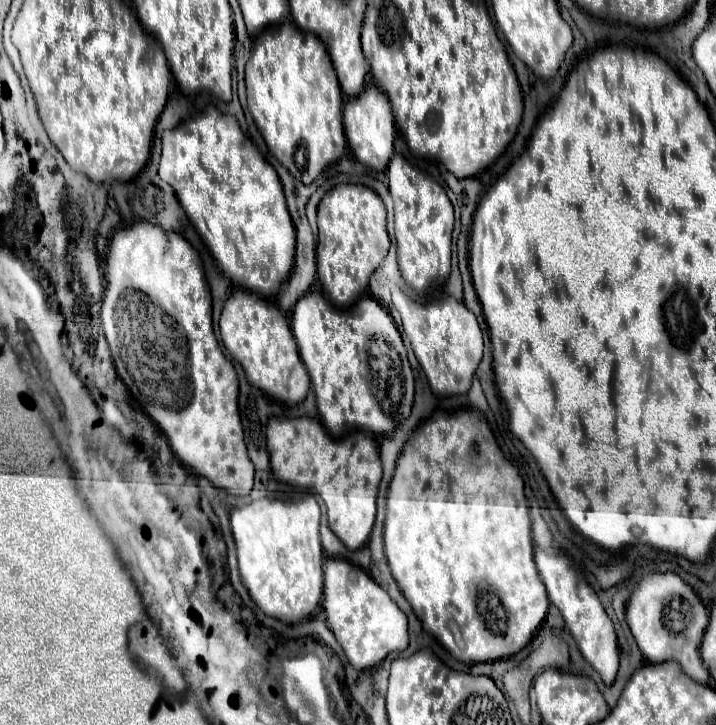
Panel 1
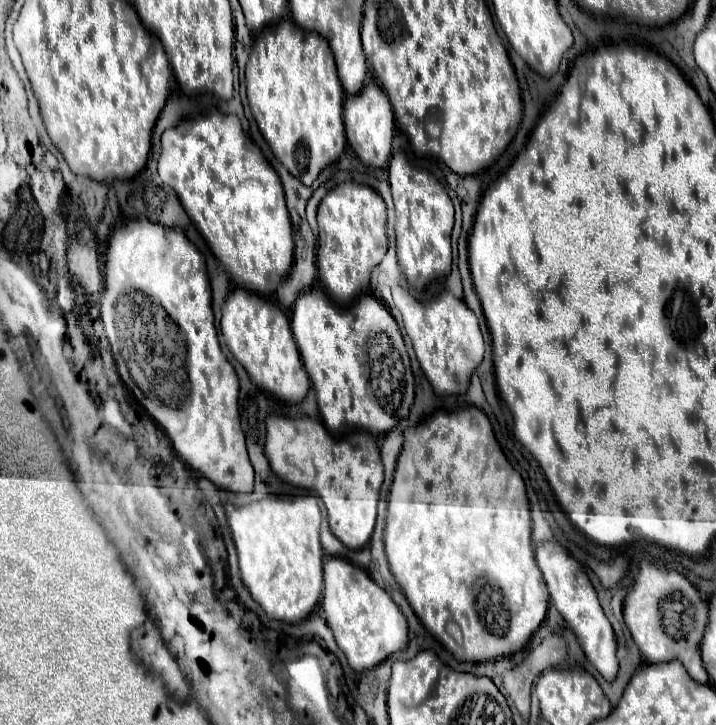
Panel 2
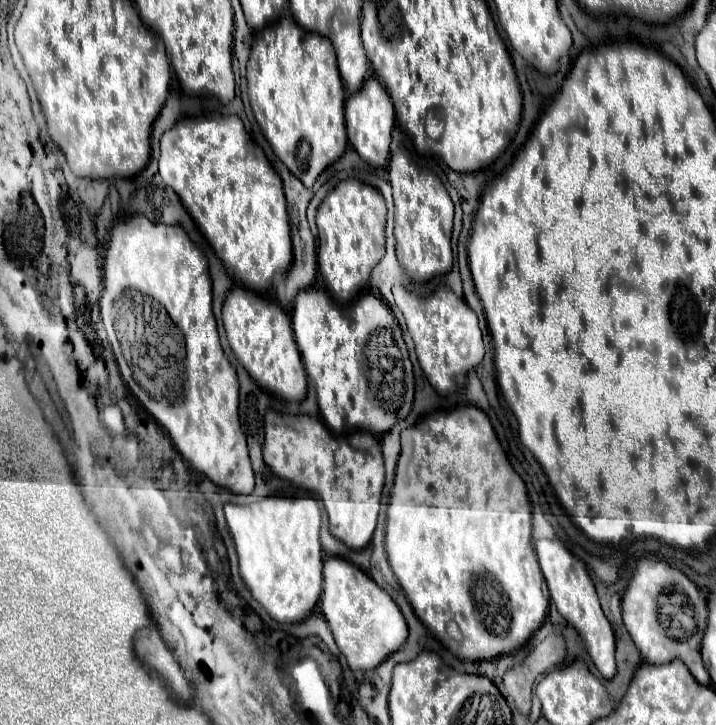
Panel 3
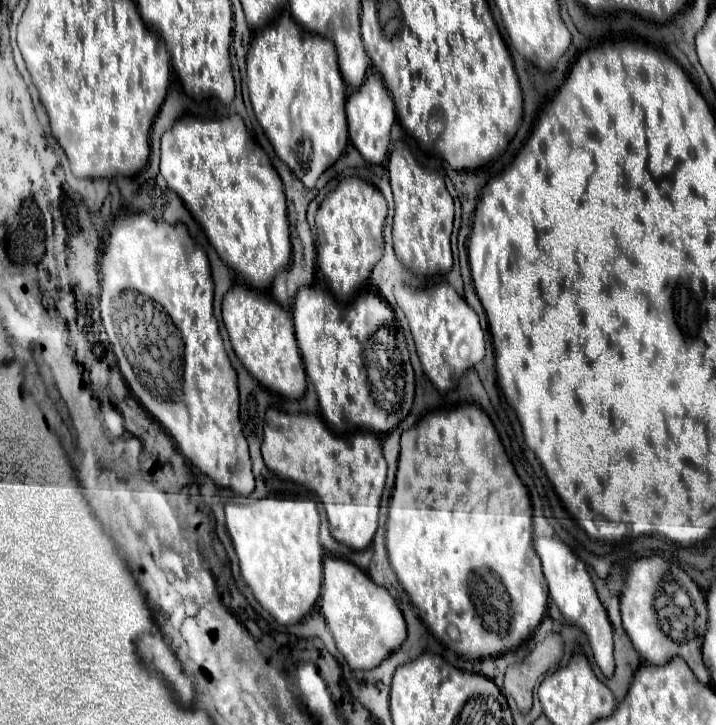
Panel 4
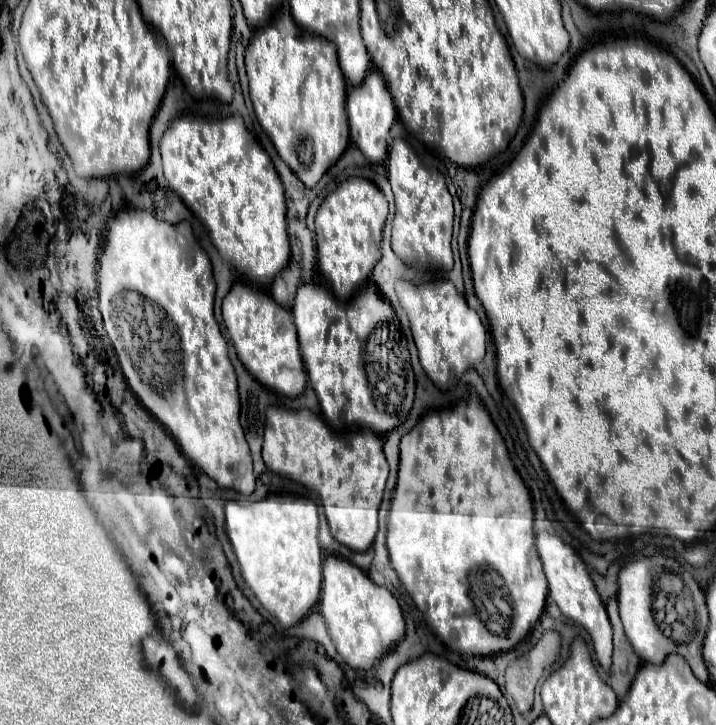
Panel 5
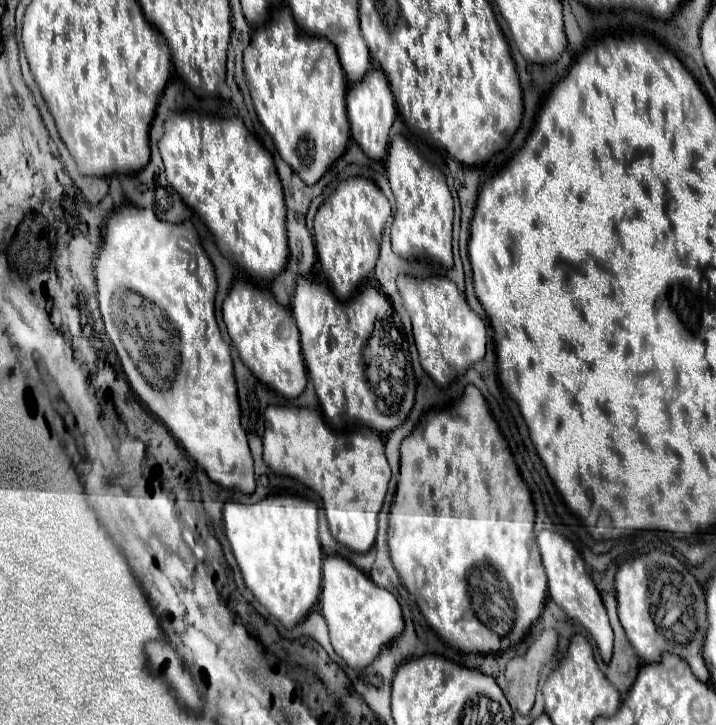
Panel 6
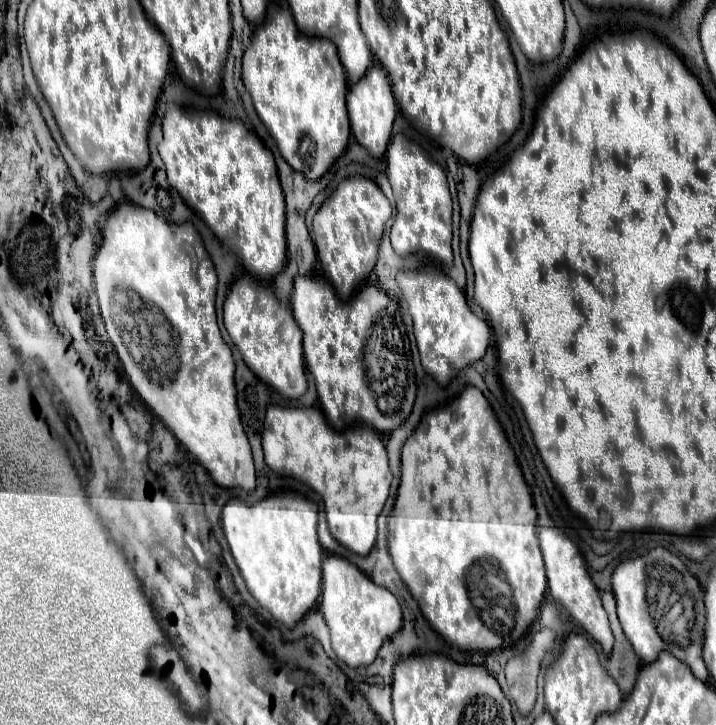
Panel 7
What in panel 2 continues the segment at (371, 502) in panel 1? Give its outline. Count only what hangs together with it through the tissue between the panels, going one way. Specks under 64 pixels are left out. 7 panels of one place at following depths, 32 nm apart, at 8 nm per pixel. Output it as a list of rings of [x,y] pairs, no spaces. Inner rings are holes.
[[[270,414],[266,418],[266,458],[270,460],[270,468],[284,480],[300,488],[308,488],[318,492],[318,496],[324,500],[328,510],[328,522],[330,530],[336,538],[344,542],[350,550],[358,550],[368,544],[374,522],[376,522],[376,504],[380,494],[380,484],[384,480],[384,468],[380,460],[380,448],[366,432],[352,432],[348,440],[344,438],[332,438],[328,428],[314,418],[302,416],[302,418],[284,418]]]

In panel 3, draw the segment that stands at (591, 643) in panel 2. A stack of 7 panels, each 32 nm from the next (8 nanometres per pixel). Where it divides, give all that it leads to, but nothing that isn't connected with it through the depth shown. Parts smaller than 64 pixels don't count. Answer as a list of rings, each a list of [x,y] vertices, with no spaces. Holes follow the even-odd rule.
[[[538,540],[536,542],[536,554],[538,554],[538,564],[540,570],[546,578],[548,590],[550,590],[550,598],[556,604],[558,612],[568,620],[568,624],[572,624],[576,628],[576,632],[580,634],[588,656],[592,658],[594,666],[600,670],[600,674],[606,680],[612,680],[612,676],[616,674],[616,660],[614,660],[614,632],[612,632],[612,624],[608,622],[608,618],[604,616],[594,584],[584,568],[584,564],[572,556],[568,552],[568,548],[560,542],[560,540]]]

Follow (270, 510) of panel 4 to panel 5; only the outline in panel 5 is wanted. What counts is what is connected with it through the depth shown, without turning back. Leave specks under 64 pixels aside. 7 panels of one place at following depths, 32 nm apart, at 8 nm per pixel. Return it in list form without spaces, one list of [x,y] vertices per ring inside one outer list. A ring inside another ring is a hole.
[[[264,498],[258,502],[226,504],[226,532],[240,562],[242,578],[254,592],[258,602],[280,622],[284,628],[298,624],[316,604],[322,586],[322,548],[318,542],[318,508],[312,500],[280,500]]]

